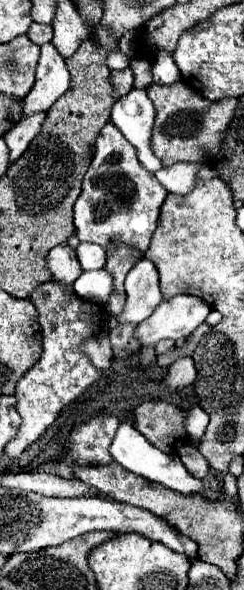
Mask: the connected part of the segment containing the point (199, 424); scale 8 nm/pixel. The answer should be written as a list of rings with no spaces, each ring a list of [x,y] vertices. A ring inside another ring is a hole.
[[[201,407],[189,409],[187,423],[185,423],[185,429],[187,429],[187,433],[189,433],[189,439],[193,439],[193,441],[201,439],[205,433],[209,420],[209,416]]]

